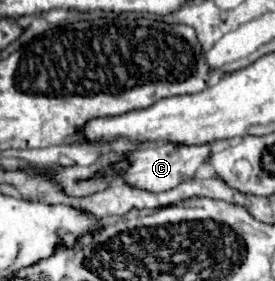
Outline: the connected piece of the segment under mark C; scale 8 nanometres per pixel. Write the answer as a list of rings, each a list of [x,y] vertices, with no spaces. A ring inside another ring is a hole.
[[[142,144],[132,152],[132,164],[128,168],[128,172],[124,174],[126,182],[130,186],[136,188],[146,188],[150,192],[164,192],[164,190],[172,190],[178,184],[182,184],[184,180],[190,180],[194,176],[194,172],[204,166],[208,162],[210,156],[210,144]]]

